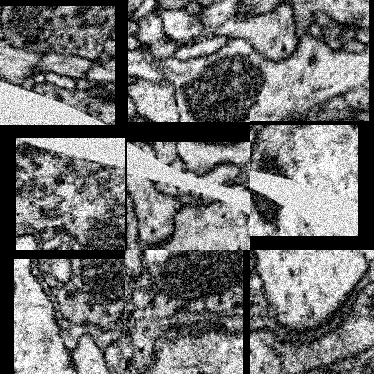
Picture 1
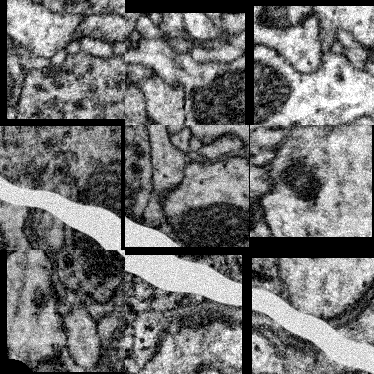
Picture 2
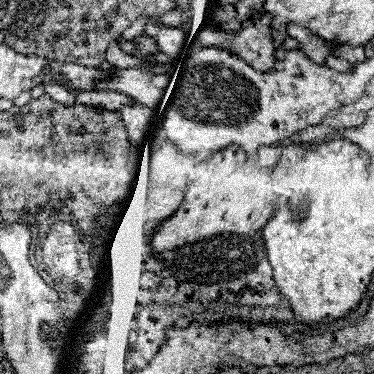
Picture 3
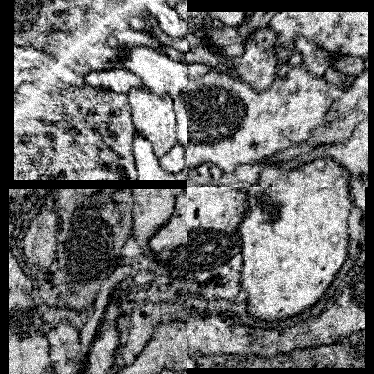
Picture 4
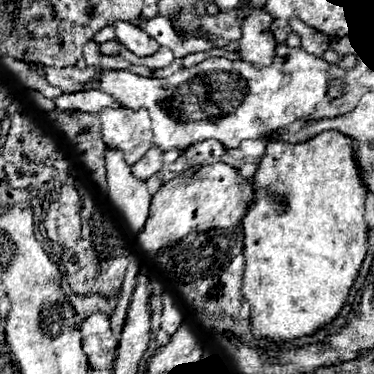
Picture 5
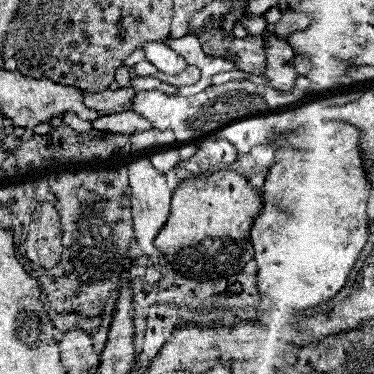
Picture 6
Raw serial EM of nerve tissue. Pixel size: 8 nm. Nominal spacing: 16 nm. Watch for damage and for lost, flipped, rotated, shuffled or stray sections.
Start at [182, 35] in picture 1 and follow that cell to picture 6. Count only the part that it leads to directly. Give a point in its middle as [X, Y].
[160, 55]

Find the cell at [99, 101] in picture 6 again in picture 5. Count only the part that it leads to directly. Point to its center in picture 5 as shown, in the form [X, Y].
[70, 80]

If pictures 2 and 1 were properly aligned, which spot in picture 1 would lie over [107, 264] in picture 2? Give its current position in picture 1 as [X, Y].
[111, 290]

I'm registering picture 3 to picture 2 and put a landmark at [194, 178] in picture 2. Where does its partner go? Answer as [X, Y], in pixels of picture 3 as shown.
[197, 200]

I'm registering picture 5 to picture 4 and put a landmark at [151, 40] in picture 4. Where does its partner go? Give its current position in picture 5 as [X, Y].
[119, 63]

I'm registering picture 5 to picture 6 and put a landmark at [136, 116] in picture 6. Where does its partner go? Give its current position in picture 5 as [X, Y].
[106, 95]

